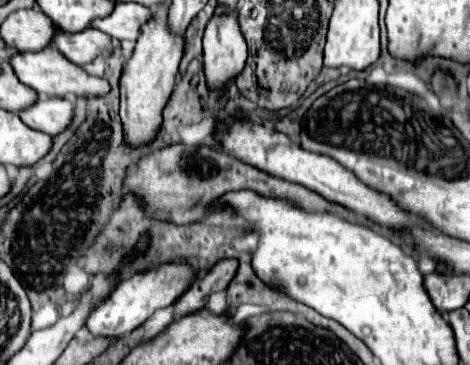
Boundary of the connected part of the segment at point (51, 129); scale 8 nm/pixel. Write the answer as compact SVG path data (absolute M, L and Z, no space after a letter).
M39 97L31 107L17 113L21 121L47 135L61 133L73 117L73 103L63 97Z

